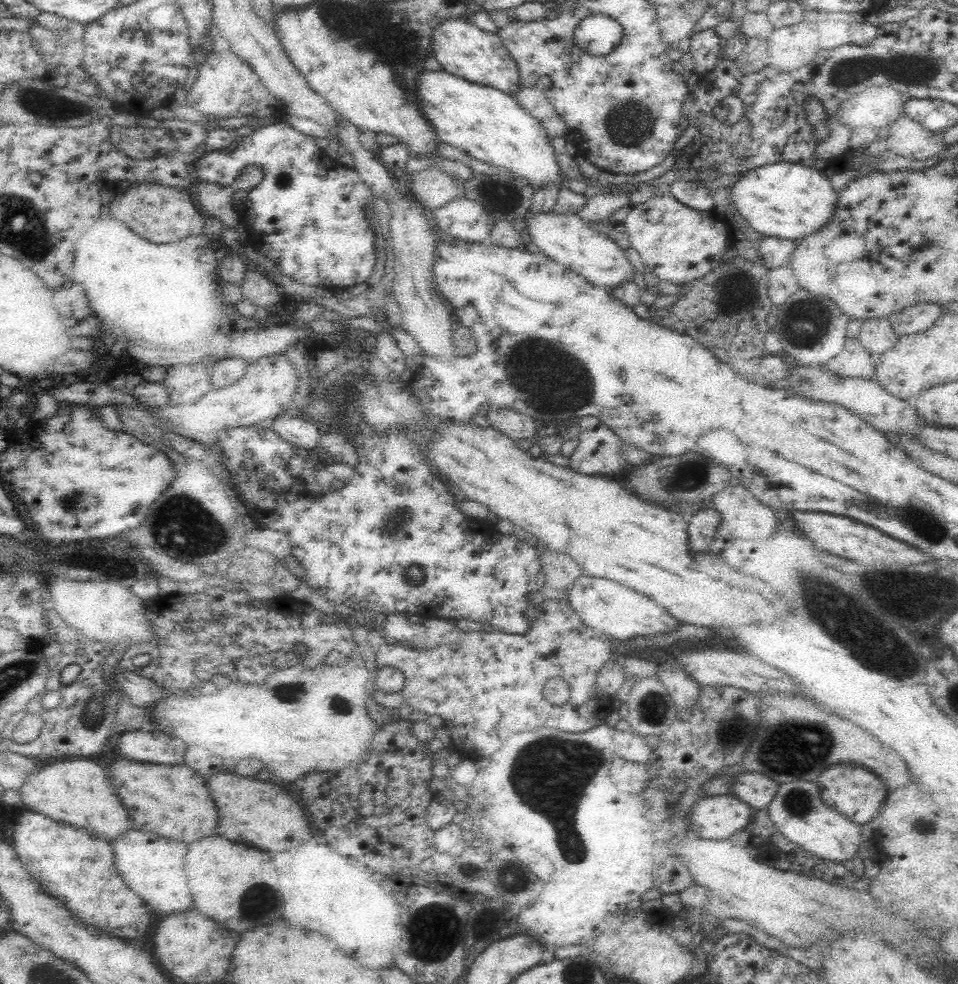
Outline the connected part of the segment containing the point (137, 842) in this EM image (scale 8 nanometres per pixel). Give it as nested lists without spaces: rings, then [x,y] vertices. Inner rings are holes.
[[[128,830],[128,834],[124,832],[112,842],[112,854],[124,884],[156,914],[166,916],[172,912],[182,912],[192,902],[182,874],[182,856],[186,854],[186,844],[160,838],[156,834]]]

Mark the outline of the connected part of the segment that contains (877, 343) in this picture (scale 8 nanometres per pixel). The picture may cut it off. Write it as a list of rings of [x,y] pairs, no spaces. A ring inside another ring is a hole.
[[[868,319],[854,326],[861,345],[866,350],[880,353],[892,350],[899,340],[900,334],[891,326],[888,319]]]

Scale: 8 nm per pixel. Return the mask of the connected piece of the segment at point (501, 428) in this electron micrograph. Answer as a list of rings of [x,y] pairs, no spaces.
[[[504,407],[495,408],[490,412],[492,412],[492,416],[488,414],[487,420],[492,420],[490,426],[494,426],[494,430],[530,447],[536,432],[535,421],[532,417]]]

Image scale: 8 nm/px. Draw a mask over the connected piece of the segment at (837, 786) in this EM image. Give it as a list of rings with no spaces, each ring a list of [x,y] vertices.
[[[836,764],[834,768],[826,768],[818,776],[816,783],[821,799],[828,807],[860,826],[877,816],[878,810],[881,810],[882,804],[885,803],[888,791],[883,779],[856,764]]]

